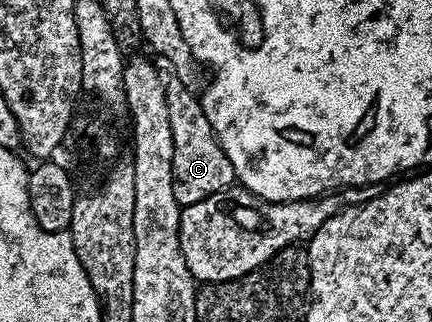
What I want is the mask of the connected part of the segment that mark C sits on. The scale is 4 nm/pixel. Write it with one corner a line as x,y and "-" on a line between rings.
158,56
155,64
167,97
167,119
171,121
175,199
178,205
184,207
221,189
229,188
235,181
233,168
220,143
217,142
198,94
192,89
183,87
183,79
179,79
173,64
166,57

